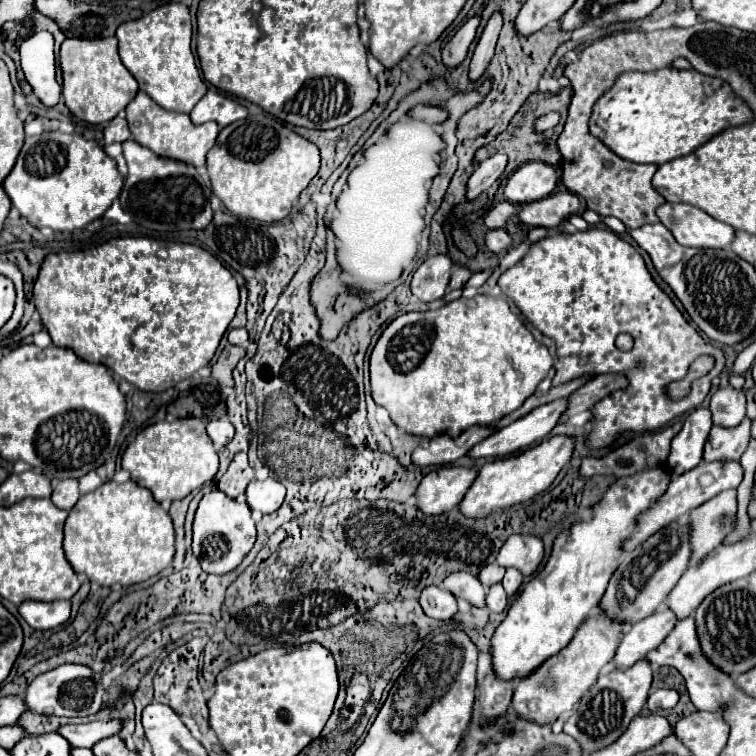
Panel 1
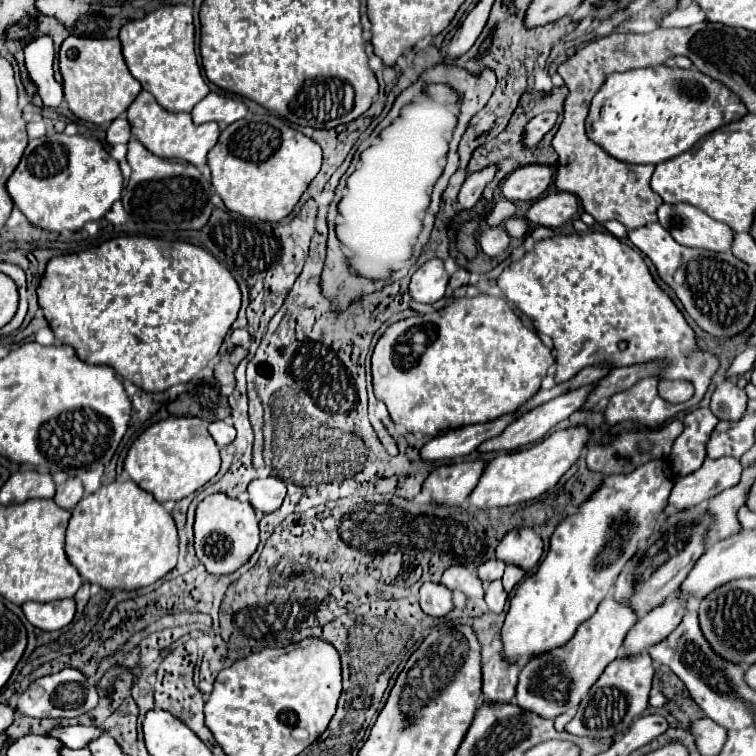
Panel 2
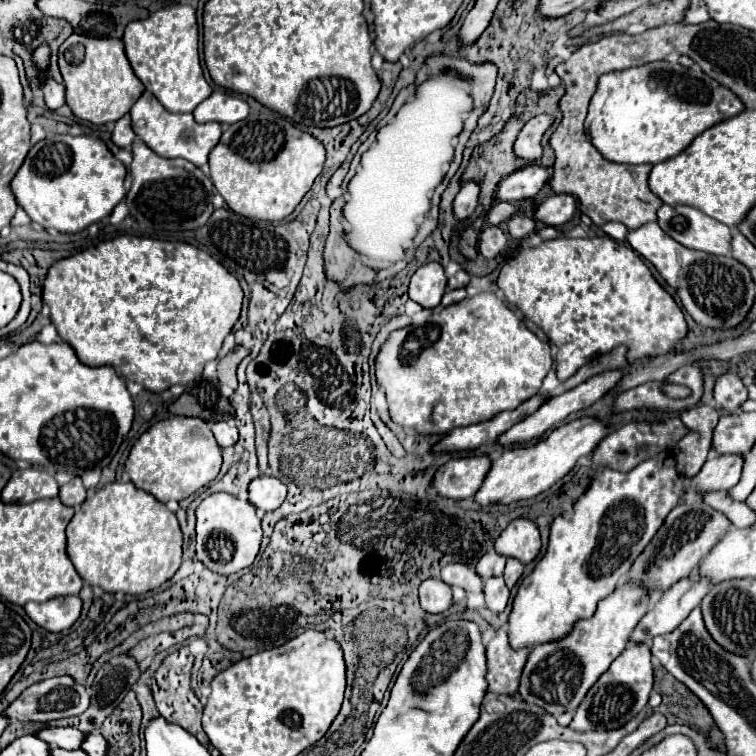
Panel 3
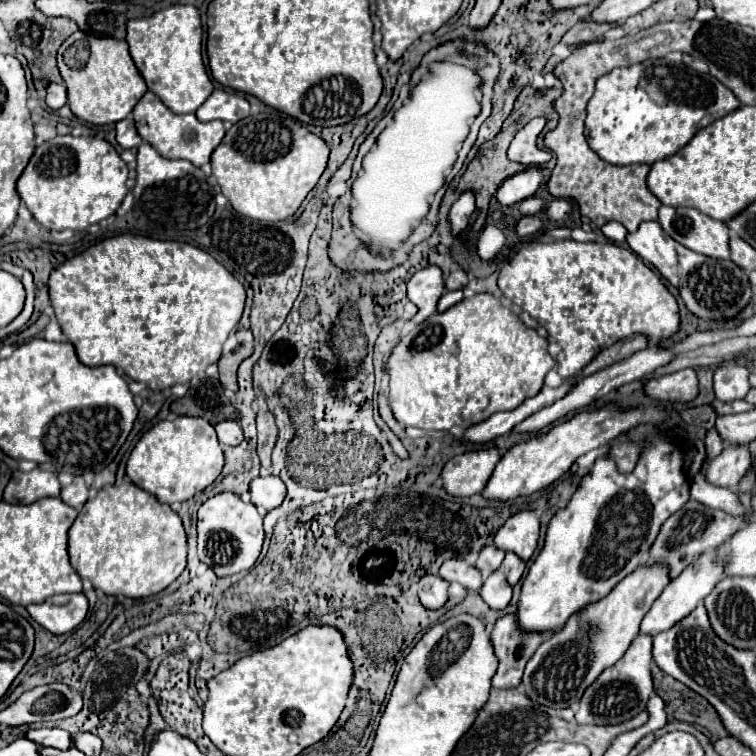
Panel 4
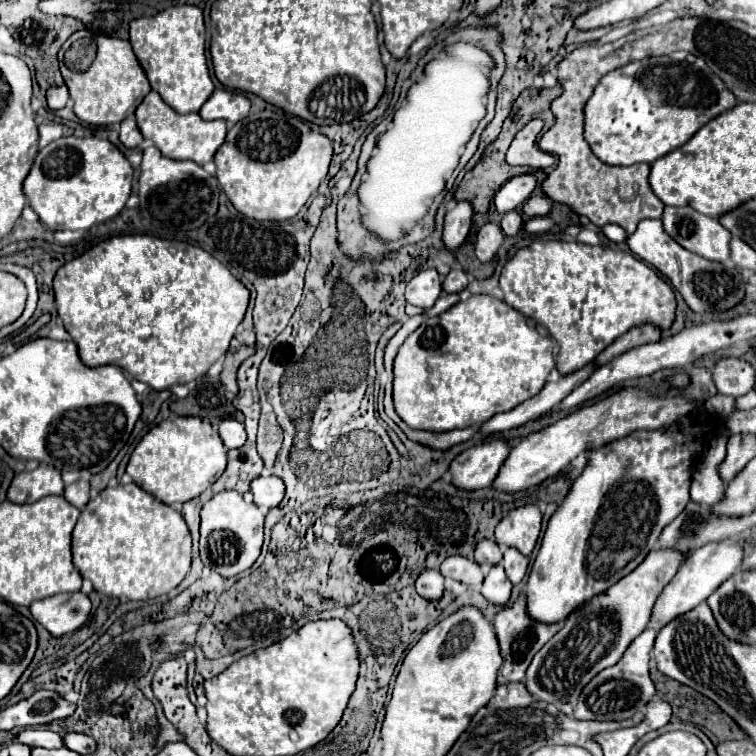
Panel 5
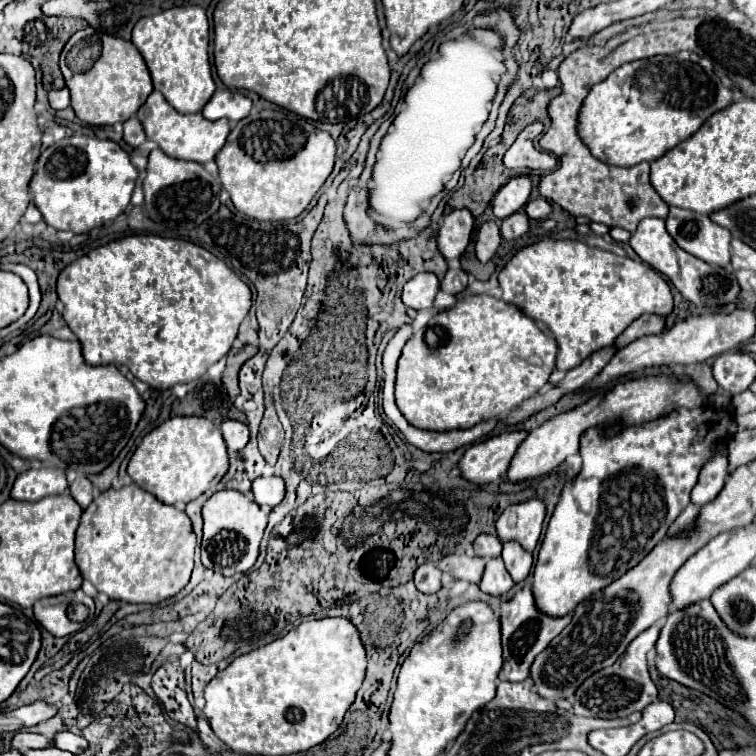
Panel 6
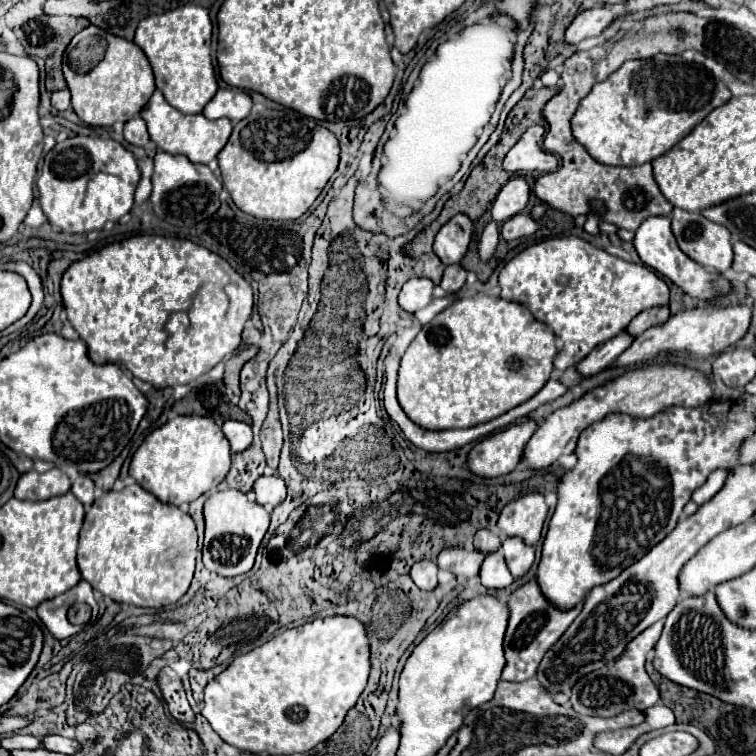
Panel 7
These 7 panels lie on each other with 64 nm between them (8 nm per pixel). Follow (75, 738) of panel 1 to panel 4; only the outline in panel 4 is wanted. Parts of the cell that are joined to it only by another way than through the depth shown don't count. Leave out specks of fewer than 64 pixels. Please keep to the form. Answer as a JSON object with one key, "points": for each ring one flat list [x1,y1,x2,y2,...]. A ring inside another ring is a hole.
{"points":[[30,728,24,738,32,740,34,744,40,746,52,746,58,750,68,750,72,746,72,738,66,730,60,728]]}

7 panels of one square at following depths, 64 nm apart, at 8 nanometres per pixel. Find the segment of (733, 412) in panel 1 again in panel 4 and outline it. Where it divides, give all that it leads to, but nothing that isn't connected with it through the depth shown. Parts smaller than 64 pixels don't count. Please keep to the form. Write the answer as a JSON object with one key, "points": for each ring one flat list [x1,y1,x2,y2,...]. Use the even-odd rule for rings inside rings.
{"points":[[724,362,714,370,714,392,718,400,742,400,750,390,750,370,736,362]]}

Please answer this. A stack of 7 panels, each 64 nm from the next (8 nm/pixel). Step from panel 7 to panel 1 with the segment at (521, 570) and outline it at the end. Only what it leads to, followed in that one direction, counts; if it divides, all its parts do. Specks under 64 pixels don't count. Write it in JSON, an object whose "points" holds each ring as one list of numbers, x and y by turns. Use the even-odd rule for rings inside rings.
{"points":[[506,568,502,586,504,586,504,590,506,590,508,596,514,596,514,594,520,590,522,582,524,582,524,576,522,576,520,570,516,570,516,568]]}

